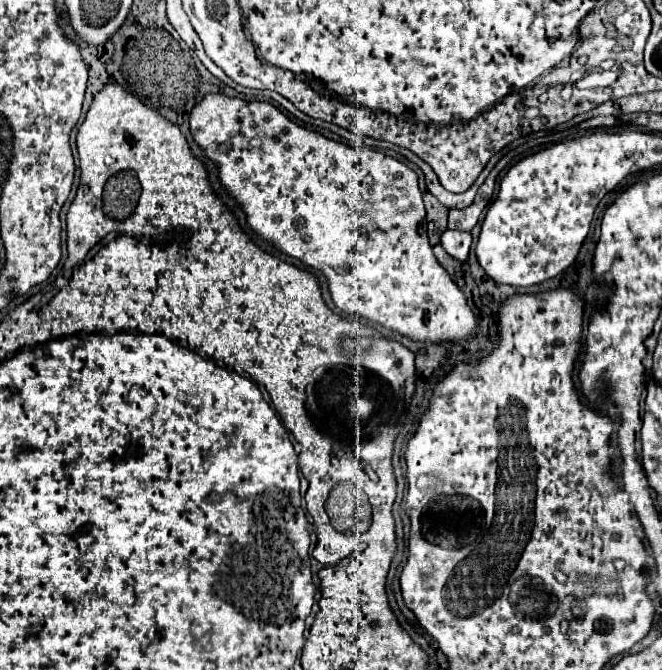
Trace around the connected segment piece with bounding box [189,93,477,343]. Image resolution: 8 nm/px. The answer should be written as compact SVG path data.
M205 95L205 99L201 99L189 113L189 123L191 123L191 133L195 137L195 141L205 149L207 157L213 159L219 165L219 177L221 183L225 185L225 189L243 205L245 213L247 213L247 221L249 225L269 243L273 243L279 251L301 259L303 263L307 263L313 269L319 269L321 273L325 273L327 281L329 281L329 291L333 297L333 303L337 305L339 311L343 313L355 313L359 317L365 317L369 321L375 321L387 329L395 329L401 335L407 335L411 339L417 341L429 341L429 343L441 343L441 341L467 341L473 337L477 321L475 315L471 311L471 307L467 305L467 297L463 295L463 291L453 283L453 279L449 277L449 273L437 263L429 239L427 239L427 223L425 223L425 207L423 207L423 199L421 199L421 191L417 185L417 175L415 171L411 171L407 165L403 165L401 161L383 155L379 151L368 148L351 148L343 143L335 143L315 131L297 127L293 121L289 121L277 107L273 107L271 103L265 101L243 101L237 97L227 97L227 95Z

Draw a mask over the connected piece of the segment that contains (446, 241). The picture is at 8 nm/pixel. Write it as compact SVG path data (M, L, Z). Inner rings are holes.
M445 231L441 235L441 247L457 261L467 261L471 249L471 233L465 231Z

